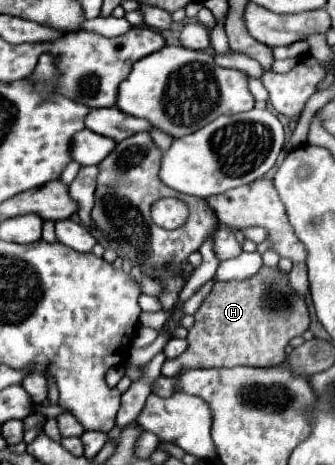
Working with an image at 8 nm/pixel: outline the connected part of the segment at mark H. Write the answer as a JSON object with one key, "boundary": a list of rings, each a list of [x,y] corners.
{"boundary":[[[262,267],[256,275],[242,281],[218,281],[212,291],[206,295],[198,311],[194,313],[194,325],[188,329],[188,349],[176,357],[166,359],[162,365],[162,375],[174,377],[182,367],[198,369],[198,367],[274,367],[286,359],[286,345],[292,337],[302,335],[310,327],[310,315],[306,301],[290,287],[288,273],[278,267]]]}

